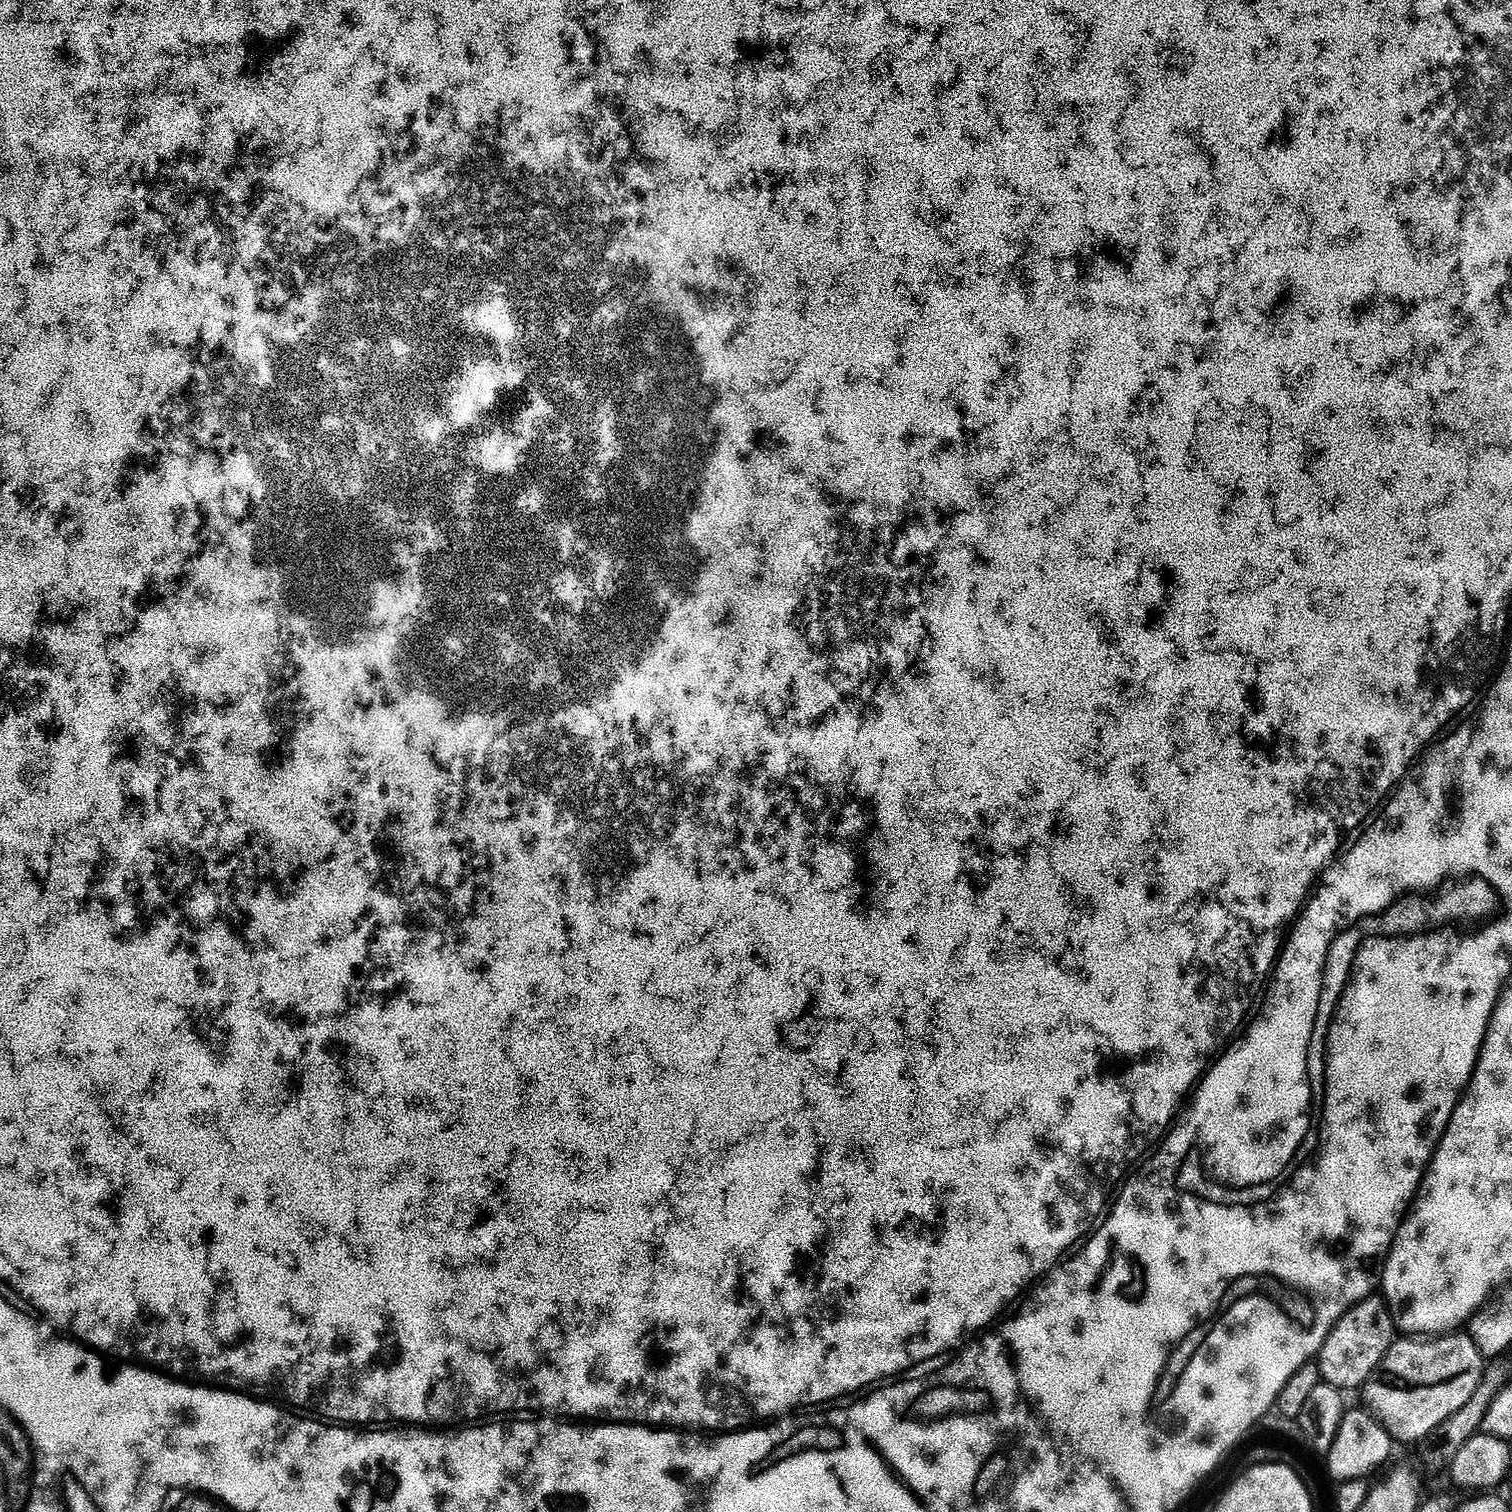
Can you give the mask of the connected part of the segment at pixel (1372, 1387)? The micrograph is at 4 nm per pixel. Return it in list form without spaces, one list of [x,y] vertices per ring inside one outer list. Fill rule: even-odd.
[[[1484,1368],[1471,1369],[1451,1377],[1441,1385],[1422,1387],[1401,1386],[1396,1382],[1383,1384],[1380,1378],[1373,1378],[1362,1389],[1363,1407],[1392,1435],[1393,1441],[1400,1443],[1401,1440],[1404,1444],[1412,1444],[1415,1440],[1424,1442],[1431,1437],[1439,1424],[1450,1418],[1450,1414],[1458,1414],[1458,1410],[1462,1410],[1462,1406],[1470,1402],[1470,1397],[1474,1394],[1474,1390],[1478,1390],[1483,1377]]]

